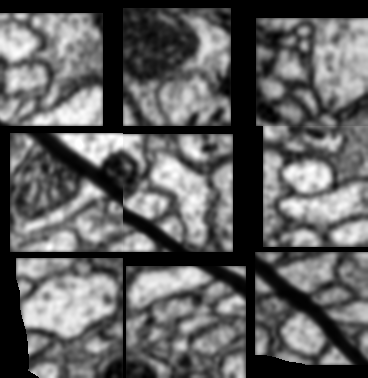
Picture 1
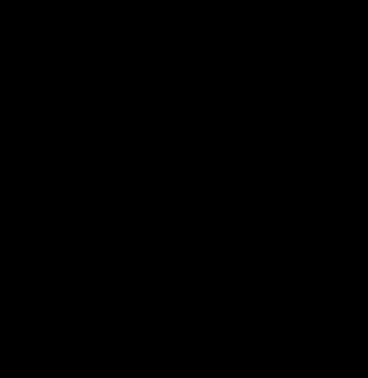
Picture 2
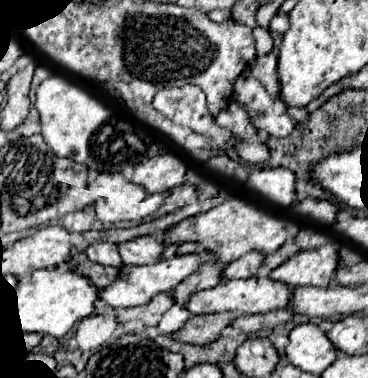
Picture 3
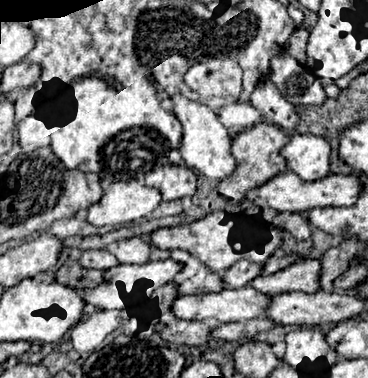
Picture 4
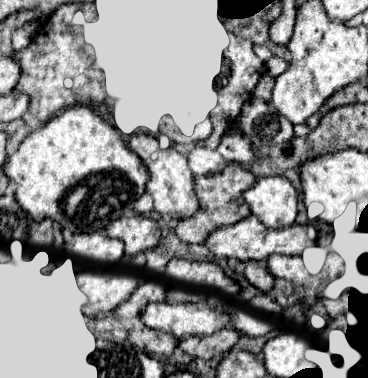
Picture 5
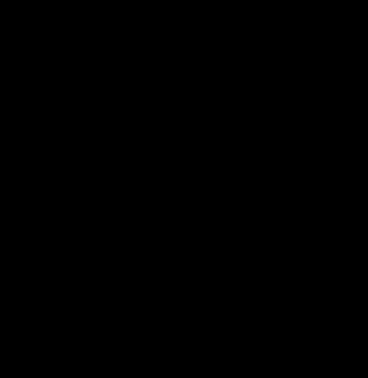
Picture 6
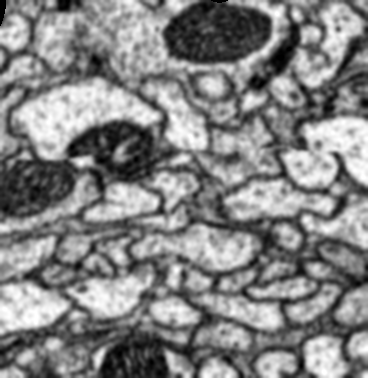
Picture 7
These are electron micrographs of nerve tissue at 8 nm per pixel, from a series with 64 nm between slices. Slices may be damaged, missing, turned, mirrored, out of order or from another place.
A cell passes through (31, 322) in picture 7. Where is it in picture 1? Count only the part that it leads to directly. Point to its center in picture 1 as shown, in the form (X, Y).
(66, 306)

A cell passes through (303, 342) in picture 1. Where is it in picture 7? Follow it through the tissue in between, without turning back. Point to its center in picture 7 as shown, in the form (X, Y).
(323, 358)

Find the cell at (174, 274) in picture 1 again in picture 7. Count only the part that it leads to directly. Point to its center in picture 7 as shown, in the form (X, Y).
(105, 299)

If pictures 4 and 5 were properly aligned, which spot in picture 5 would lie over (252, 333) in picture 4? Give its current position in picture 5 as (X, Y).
(229, 344)

